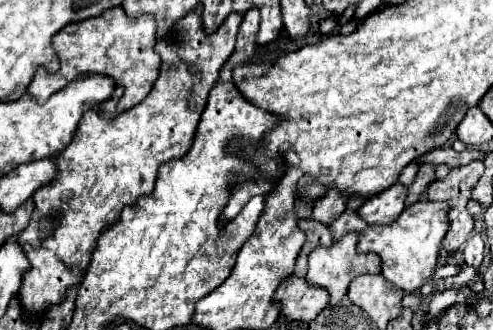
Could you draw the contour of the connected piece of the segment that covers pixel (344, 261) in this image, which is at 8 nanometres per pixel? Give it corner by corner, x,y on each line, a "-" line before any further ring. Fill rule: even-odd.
348,233
344,235
338,243
334,243
330,249
318,247
308,255
308,275
306,281
316,287
324,287
330,295
330,305
340,305
344,295
348,293
348,285
354,277
364,275
364,273
382,273
380,259
378,255
358,255
356,253
356,241
358,233

